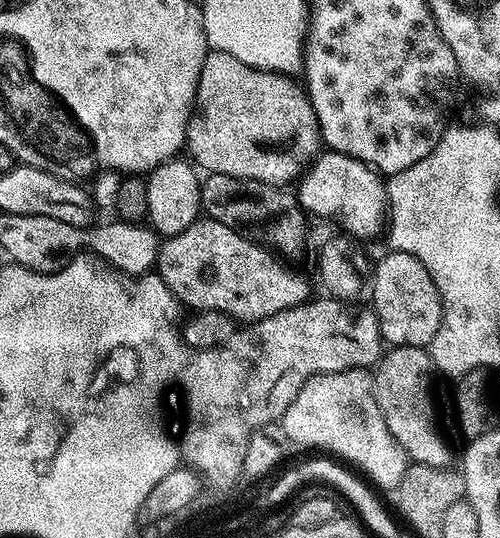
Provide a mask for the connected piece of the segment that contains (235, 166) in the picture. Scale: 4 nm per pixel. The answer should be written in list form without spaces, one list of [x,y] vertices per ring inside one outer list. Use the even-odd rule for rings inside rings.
[[[210,50],[199,74],[189,125],[185,128],[185,148],[190,152],[192,163],[206,173],[218,172],[240,180],[258,180],[278,186],[288,185],[288,180],[294,181],[303,167],[318,155],[323,141],[313,104],[293,82],[280,73],[261,72],[247,66],[239,62],[239,58],[231,58],[231,54]]]

